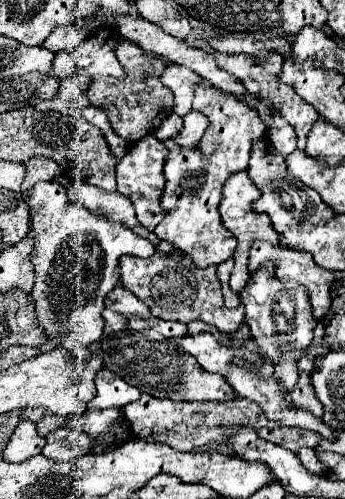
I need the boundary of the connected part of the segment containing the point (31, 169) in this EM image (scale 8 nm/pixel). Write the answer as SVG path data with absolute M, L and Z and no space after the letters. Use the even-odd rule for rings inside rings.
M32 158L24 166L26 166L26 178L22 184L24 192L28 192L40 180L54 180L56 176L62 174L60 166L56 166L54 160L46 160L46 158Z

